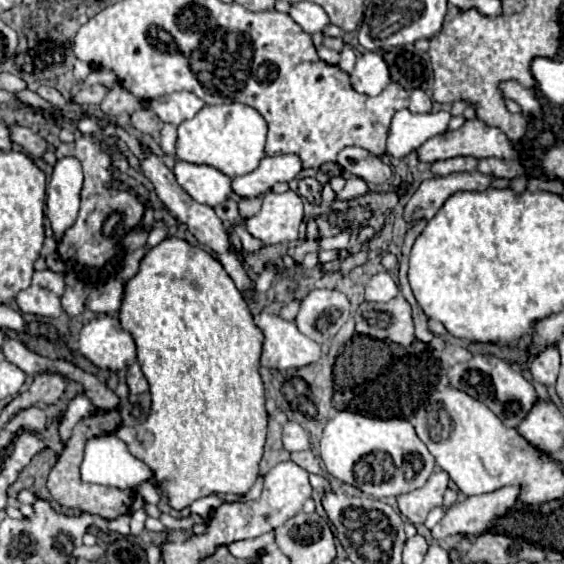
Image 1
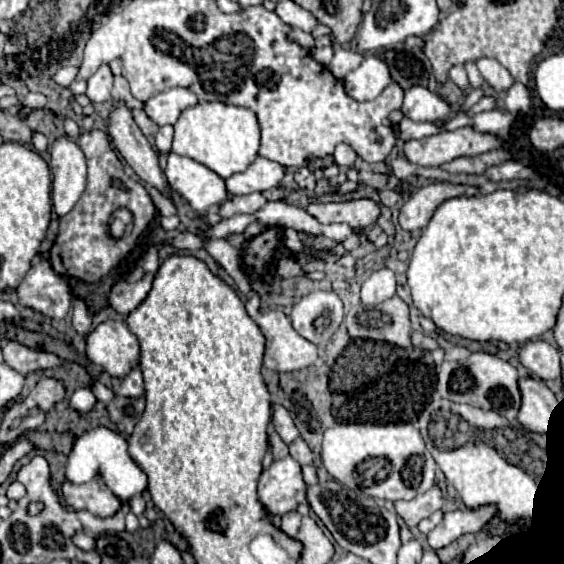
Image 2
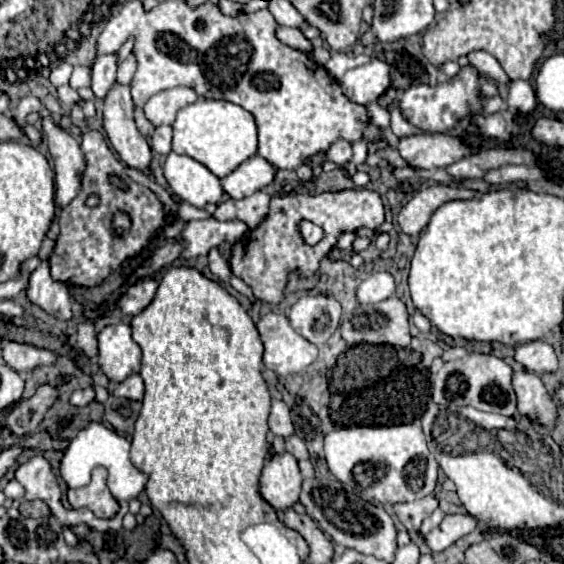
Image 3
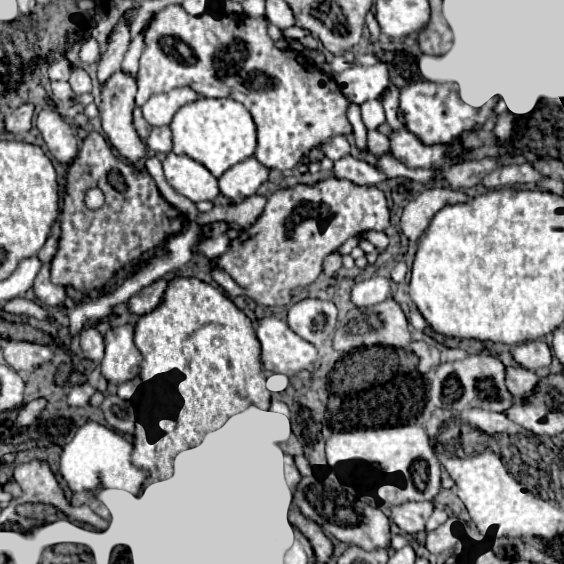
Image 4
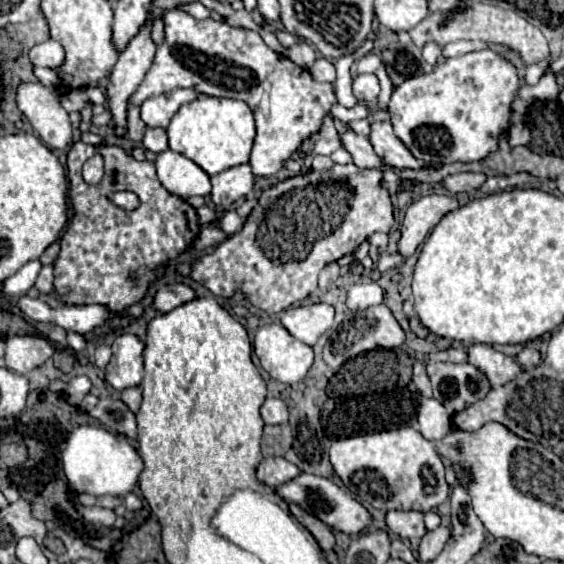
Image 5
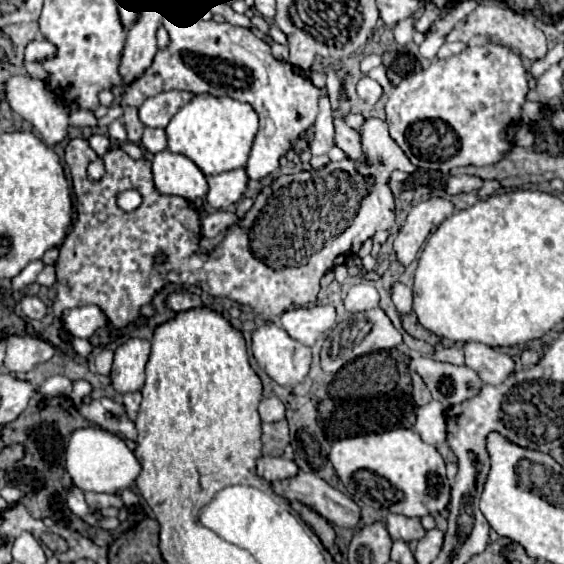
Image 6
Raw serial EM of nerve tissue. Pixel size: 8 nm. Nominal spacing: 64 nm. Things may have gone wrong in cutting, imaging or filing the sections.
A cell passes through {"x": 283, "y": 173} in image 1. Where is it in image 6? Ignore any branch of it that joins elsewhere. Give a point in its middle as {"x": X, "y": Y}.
{"x": 225, "y": 190}

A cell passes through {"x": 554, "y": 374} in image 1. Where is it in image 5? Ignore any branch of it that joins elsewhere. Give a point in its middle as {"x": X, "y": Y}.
{"x": 529, "y": 357}

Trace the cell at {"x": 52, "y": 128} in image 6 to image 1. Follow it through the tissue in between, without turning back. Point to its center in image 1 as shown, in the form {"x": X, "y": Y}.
{"x": 63, "y": 197}

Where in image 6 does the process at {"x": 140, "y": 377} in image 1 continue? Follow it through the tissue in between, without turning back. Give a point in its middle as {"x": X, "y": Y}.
{"x": 132, "y": 400}

